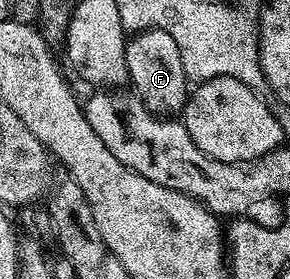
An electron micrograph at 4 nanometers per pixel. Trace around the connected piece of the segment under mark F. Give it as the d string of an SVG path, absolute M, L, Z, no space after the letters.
M150 29L139 31L129 37L126 64L129 83L133 91L146 104L148 111L167 118L179 115L183 111L190 93L190 79L182 67L178 44L170 34L163 33L161 29Z

